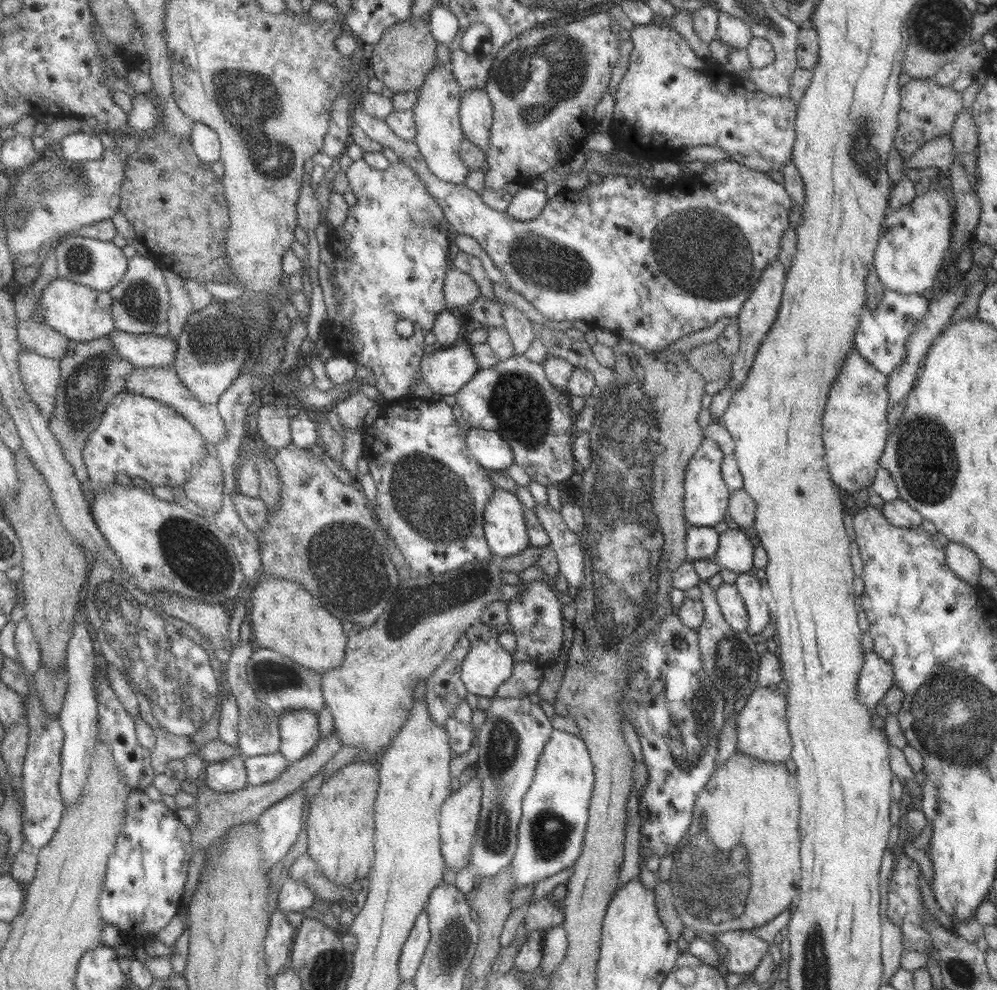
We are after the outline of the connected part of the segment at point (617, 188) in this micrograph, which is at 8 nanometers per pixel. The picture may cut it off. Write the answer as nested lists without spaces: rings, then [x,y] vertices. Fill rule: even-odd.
[[[353,103],[351,106],[353,122],[375,142],[379,142],[384,147],[393,148],[395,152],[403,158],[417,174],[419,178],[425,182],[427,190],[437,198],[439,206],[445,210],[445,214],[454,227],[454,231],[472,236],[485,248],[495,265],[505,272],[507,284],[518,294],[521,294],[527,301],[547,318],[547,320],[583,320],[587,325],[597,324],[599,328],[610,330],[615,336],[621,339],[627,339],[638,344],[648,351],[663,351],[667,344],[675,342],[678,338],[688,335],[691,332],[701,330],[713,325],[718,318],[737,316],[739,309],[749,296],[751,290],[759,282],[761,272],[771,263],[778,260],[779,239],[783,236],[785,228],[789,226],[789,210],[791,210],[792,200],[785,192],[784,186],[777,183],[776,179],[770,177],[766,173],[751,170],[735,161],[719,160],[719,162],[705,162],[704,170],[700,176],[685,176],[683,184],[679,184],[679,190],[685,192],[685,196],[669,196],[669,192],[659,190],[653,194],[653,190],[649,187],[645,188],[637,179],[629,175],[605,175],[601,181],[597,183],[588,183],[587,186],[579,190],[565,188],[561,190],[555,197],[548,200],[546,207],[539,218],[535,220],[517,220],[508,212],[501,212],[491,208],[489,204],[481,196],[481,191],[471,190],[463,184],[453,184],[453,182],[445,182],[441,180],[429,168],[429,164],[425,160],[417,141],[404,140],[399,134],[396,134],[386,120],[380,120],[371,113],[363,110],[360,104]]]

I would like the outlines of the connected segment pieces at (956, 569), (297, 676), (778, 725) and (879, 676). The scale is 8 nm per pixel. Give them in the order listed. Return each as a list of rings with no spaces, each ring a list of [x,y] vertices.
[[[949,542],[944,546],[945,566],[963,582],[977,585],[979,582],[980,564],[979,558],[973,550],[956,543]]]
[[[258,646],[248,664],[249,684],[255,694],[280,717],[289,710],[313,710],[321,712],[326,706],[323,692],[323,675],[313,668],[307,668],[280,652]]]
[[[757,686],[751,691],[751,694],[746,698],[746,703],[737,712],[737,717],[735,717],[735,732],[737,732],[736,752],[746,753],[747,756],[751,756],[755,760],[761,760],[761,762],[784,763],[787,759],[791,758],[791,738],[789,736],[789,730],[787,730],[785,718],[787,702],[785,702],[783,690],[783,687],[772,690],[767,687]]]
[[[873,651],[863,653],[863,665],[857,677],[855,693],[857,702],[870,711],[893,684],[893,672],[887,661]]]

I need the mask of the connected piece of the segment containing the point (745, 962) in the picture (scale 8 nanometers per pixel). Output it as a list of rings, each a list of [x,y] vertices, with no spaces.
[[[740,928],[713,935],[721,945],[725,946],[727,958],[721,970],[726,973],[752,974],[761,958],[768,952],[768,944],[749,931]]]

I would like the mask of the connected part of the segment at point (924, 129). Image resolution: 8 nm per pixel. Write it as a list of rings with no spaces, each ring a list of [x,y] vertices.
[[[935,78],[909,79],[899,89],[898,126],[894,135],[893,147],[902,159],[909,159],[923,143],[950,134],[956,117],[962,112],[961,93],[953,86],[939,86]]]

